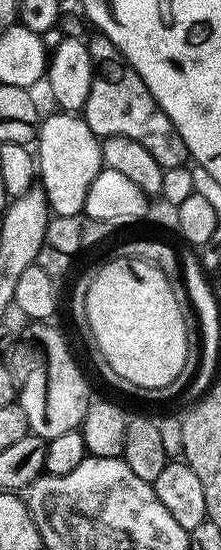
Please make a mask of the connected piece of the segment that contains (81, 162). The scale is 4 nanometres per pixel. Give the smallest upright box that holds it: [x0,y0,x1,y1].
[37,111,103,217]

